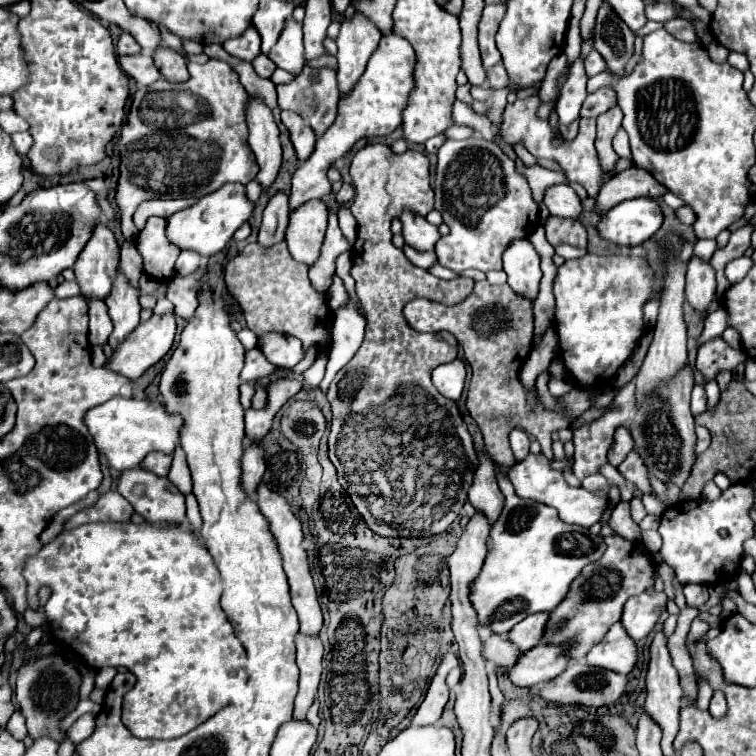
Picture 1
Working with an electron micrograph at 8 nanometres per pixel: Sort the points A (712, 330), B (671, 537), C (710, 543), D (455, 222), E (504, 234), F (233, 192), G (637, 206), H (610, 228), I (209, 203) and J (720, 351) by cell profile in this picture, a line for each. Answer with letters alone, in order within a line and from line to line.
A
B C
D E
F I
G H
J

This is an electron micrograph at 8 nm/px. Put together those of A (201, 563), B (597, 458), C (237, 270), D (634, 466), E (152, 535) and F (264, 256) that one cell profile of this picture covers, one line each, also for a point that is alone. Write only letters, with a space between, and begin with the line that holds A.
A E
B
C F
D

